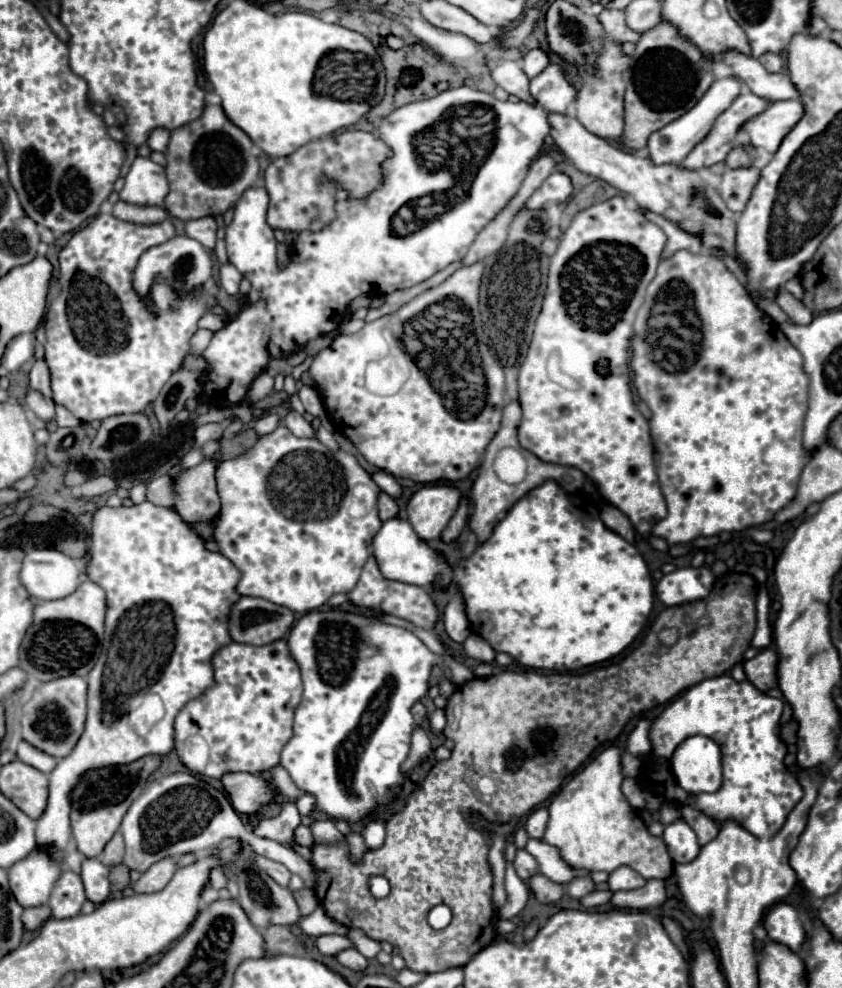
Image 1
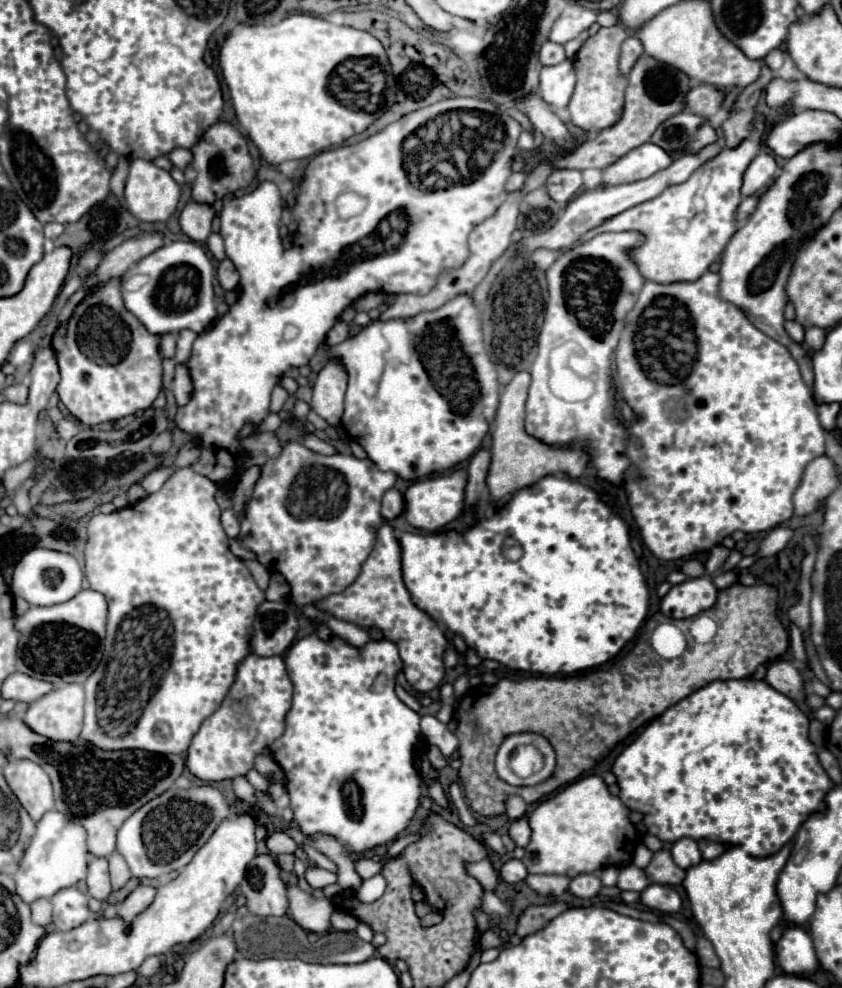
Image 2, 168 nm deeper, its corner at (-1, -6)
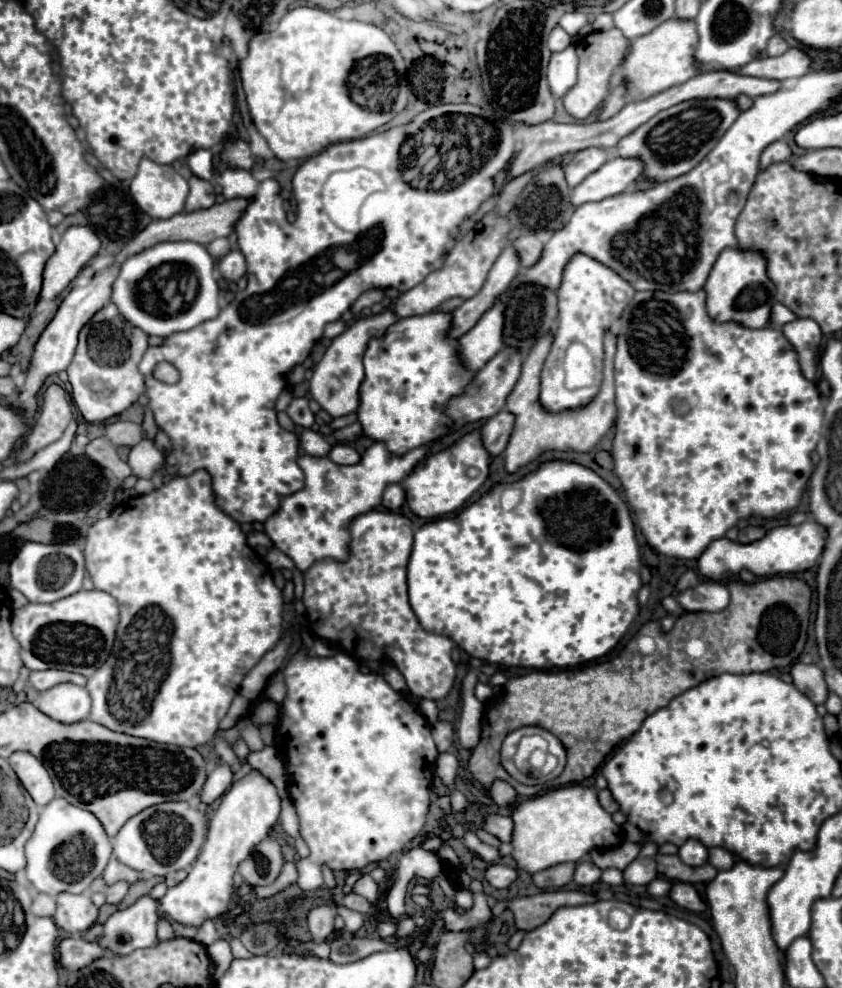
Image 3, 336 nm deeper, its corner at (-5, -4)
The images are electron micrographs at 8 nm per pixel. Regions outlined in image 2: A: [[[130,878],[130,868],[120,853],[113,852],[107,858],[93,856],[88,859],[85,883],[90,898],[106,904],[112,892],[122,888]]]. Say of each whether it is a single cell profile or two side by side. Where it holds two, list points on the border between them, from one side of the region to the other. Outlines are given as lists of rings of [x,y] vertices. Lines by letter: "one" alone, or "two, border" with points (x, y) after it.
A: two, border (107, 858), (108, 875), (113, 890)

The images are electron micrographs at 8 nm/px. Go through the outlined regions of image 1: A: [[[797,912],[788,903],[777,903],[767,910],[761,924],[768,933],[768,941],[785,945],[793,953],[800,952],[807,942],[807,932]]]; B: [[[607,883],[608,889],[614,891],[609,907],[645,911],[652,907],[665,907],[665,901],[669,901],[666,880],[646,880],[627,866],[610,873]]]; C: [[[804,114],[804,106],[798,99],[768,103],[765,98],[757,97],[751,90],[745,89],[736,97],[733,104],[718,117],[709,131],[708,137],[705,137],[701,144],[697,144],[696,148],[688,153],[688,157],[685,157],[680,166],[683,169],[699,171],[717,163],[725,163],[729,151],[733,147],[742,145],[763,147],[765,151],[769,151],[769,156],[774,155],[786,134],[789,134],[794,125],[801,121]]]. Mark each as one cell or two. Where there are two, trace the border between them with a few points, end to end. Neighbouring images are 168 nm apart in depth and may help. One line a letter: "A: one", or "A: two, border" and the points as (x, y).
A: one
B: two, border (646, 880), (639, 888), (622, 889), (614, 892)
C: two, border (770, 103), (759, 114), (751, 117), (741, 126), (741, 129), (748, 138), (749, 144)

